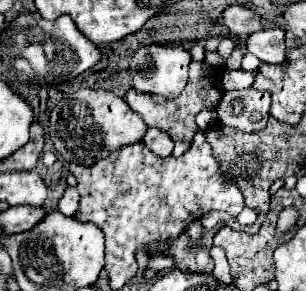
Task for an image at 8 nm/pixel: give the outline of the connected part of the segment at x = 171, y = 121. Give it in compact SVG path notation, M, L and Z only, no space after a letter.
M191 62L191 70L189 70L189 82L185 86L185 90L173 98L173 100L165 100L161 96L153 96L153 94L143 94L143 92L137 92L133 88L127 90L127 94L123 96L123 100L145 120L147 126L155 126L163 132L167 132L173 140L189 140L193 138L193 132L197 130L197 124L195 124L195 114L203 108L211 108L211 106L217 106L221 94L223 94L223 88L221 88L221 82L219 82L219 76L221 76L221 70L215 70L215 80L213 80L213 68L209 68L209 74L207 76L201 76L201 64L199 62Z

